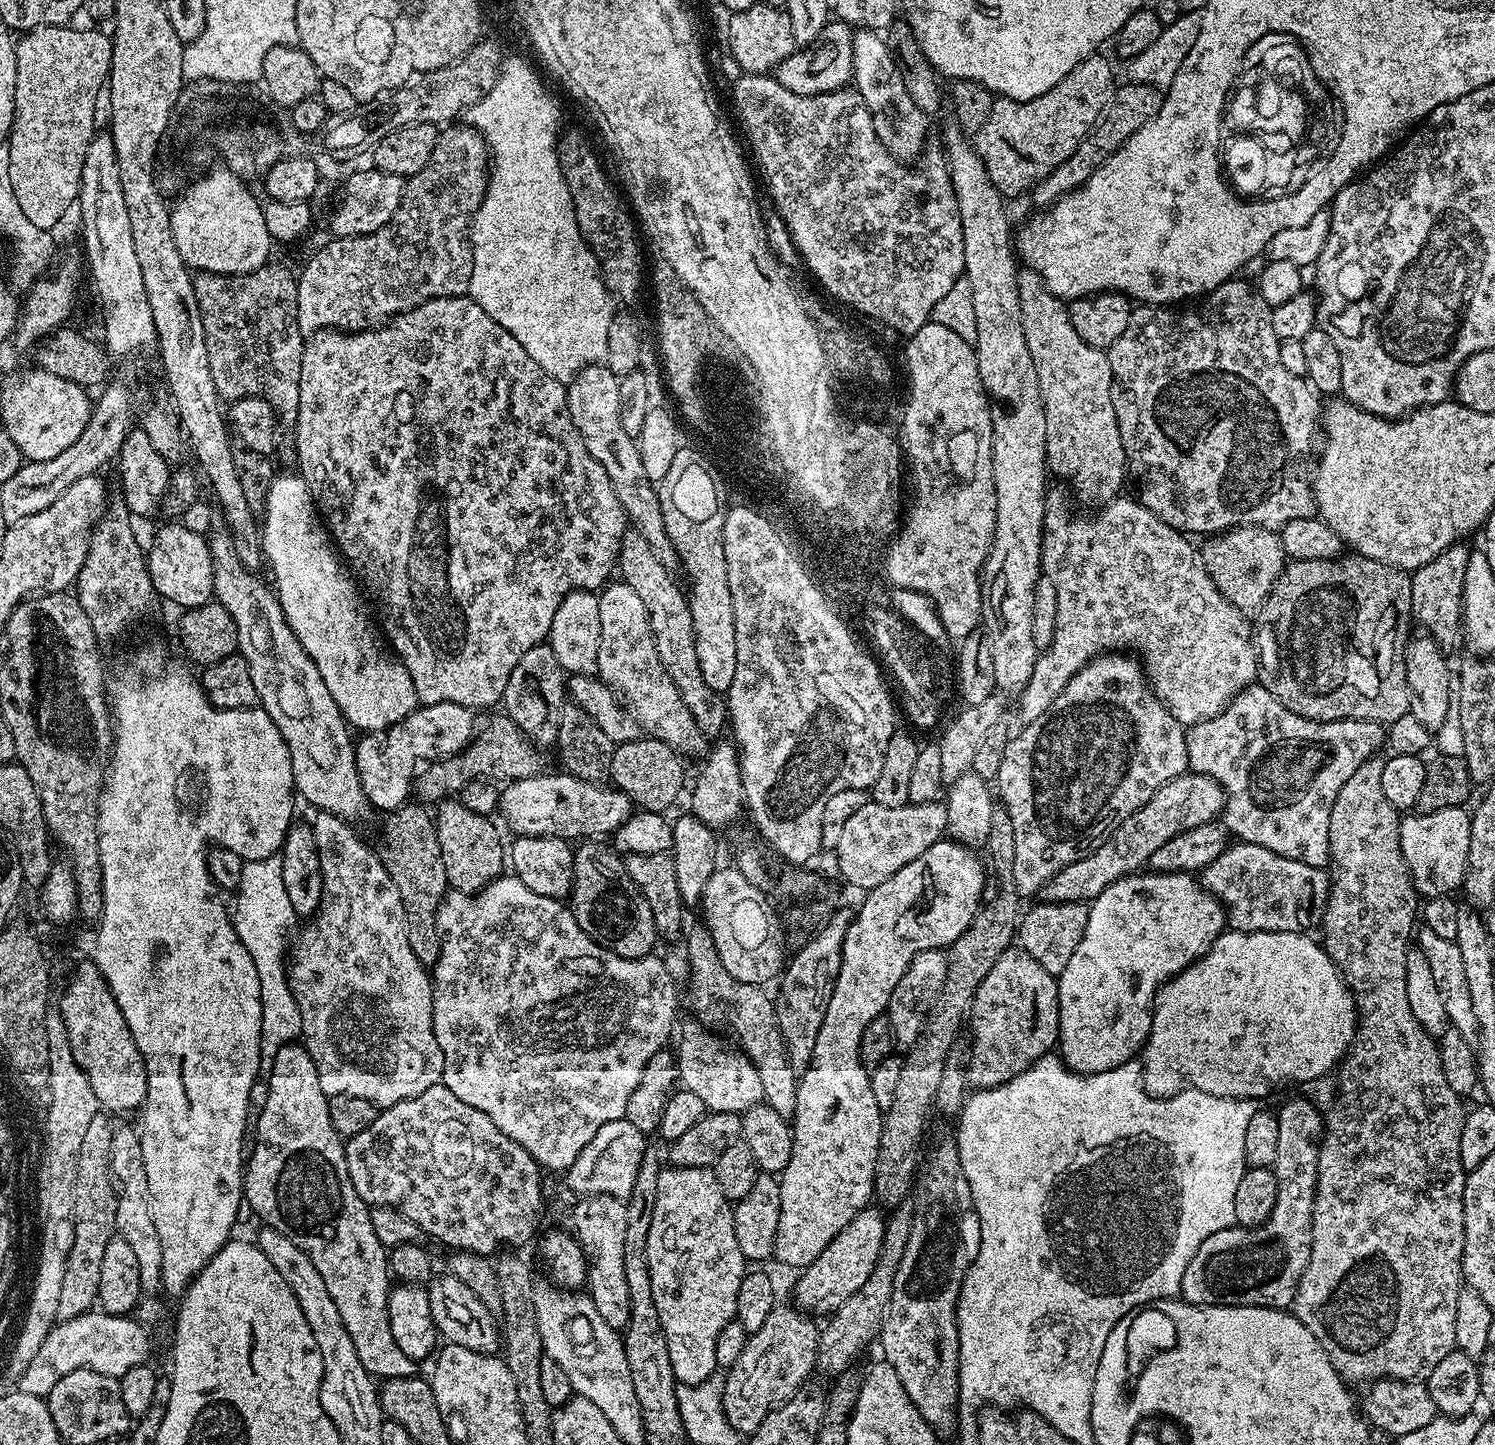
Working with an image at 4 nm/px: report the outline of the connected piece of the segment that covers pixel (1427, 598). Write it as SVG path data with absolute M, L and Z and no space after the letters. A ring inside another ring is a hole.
M1460 542L1450 545L1446 550L1442 550L1442 554L1438 554L1430 562L1426 562L1425 564L1423 564L1421 568L1415 569L1415 571L1413 571L1410 576L1410 592L1412 588L1412 612L1414 615L1417 616L1418 619L1420 619L1420 624L1422 627L1424 627L1421 629L1423 629L1423 631L1427 633L1427 635L1431 636L1432 639L1440 645L1441 649L1444 650L1448 650L1448 647L1450 647L1451 644L1455 642L1456 636L1458 640L1458 635L1461 633L1462 630L1462 609L1460 607L1460 598L1462 596L1462 590L1464 589L1464 575L1466 574L1466 566L1468 565L1469 554L1469 549L1467 547L1463 548L1463 546L1464 544Z

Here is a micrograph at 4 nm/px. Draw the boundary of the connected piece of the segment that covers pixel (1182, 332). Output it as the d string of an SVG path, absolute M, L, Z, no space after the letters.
M1233 278L1224 284L1219 284L1213 292L1209 292L1203 297L1204 305L1201 308L1192 308L1188 313L1175 312L1177 309L1172 306L1133 307L1130 326L1126 326L1126 330L1122 330L1122 338L1118 338L1118 342L1114 342L1111 348L1107 349L1112 378L1118 378L1118 374L1120 374L1124 384L1128 384L1128 388L1130 388L1128 392L1124 392L1124 396L1120 396L1120 400L1112 400L1116 411L1116 421L1120 427L1120 437L1124 439L1125 449L1138 450L1143 444L1146 444L1142 438L1138 438L1138 432L1140 432L1142 416L1152 406L1150 402L1156 402L1156 398L1160 398L1160 412L1174 412L1172 414L1174 416L1172 442L1166 444L1168 448L1164 448L1164 444L1162 444L1162 454L1160 454L1162 474L1166 474L1166 482L1164 482L1164 486L1158 486L1160 488L1158 490L1154 486L1154 484L1158 484L1158 480L1140 476L1138 500L1158 519L1166 522L1181 534L1192 534L1188 532L1223 534L1241 526L1279 530L1285 528L1290 522L1311 517L1317 511L1314 488L1310 483L1310 468L1308 472L1308 459L1312 456L1312 439L1315 438L1316 428L1318 432L1318 425L1322 420L1322 404L1320 408L1319 402L1315 400L1317 397L1314 395L1313 389L1304 380L1298 384L1292 384L1292 380L1288 380L1288 384L1280 384L1280 404L1276 404L1276 408L1280 408L1280 428L1284 428L1284 432L1280 432L1280 436L1276 436L1276 412L1272 412L1272 408L1268 408L1268 380L1272 380L1272 372L1256 372L1256 368L1260 368L1260 364L1256 364L1256 356L1260 356L1260 352L1256 352L1256 348L1260 348L1260 341L1266 338L1266 305L1264 299L1260 297L1259 291L1255 287L1248 288L1247 282L1240 279Z

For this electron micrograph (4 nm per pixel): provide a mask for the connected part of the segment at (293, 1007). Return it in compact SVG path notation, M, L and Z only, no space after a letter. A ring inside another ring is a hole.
M280 854L247 861L238 891L240 905L234 908L236 933L242 938L246 950L250 950L250 958L254 958L254 966L260 979L264 1011L264 1033L260 1039L260 1054L265 1061L274 1059L279 1054L280 1047L299 1030L300 1024L302 1028L302 1013L293 985L290 983L290 972L289 969L288 972L284 969L288 931L298 921L284 881L284 863L285 857ZM272 1000L284 1000L284 1008L272 1008Z

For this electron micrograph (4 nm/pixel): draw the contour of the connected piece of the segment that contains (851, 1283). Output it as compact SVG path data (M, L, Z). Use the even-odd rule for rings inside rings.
M875 1206L863 1208L860 1213L855 1216L854 1219L848 1223L837 1236L835 1236L835 1238L833 1238L830 1242L830 1246L826 1246L826 1250L822 1250L820 1257L801 1271L804 1273L801 1274L800 1281L796 1284L796 1296L800 1299L801 1304L799 1304L799 1307L807 1310L809 1313L835 1313L849 1298L854 1294L858 1294L858 1290L862 1290L862 1286L866 1286L866 1282L870 1278L870 1274L879 1260L880 1252L883 1249L884 1244L883 1236L885 1223L885 1213L880 1213Z

